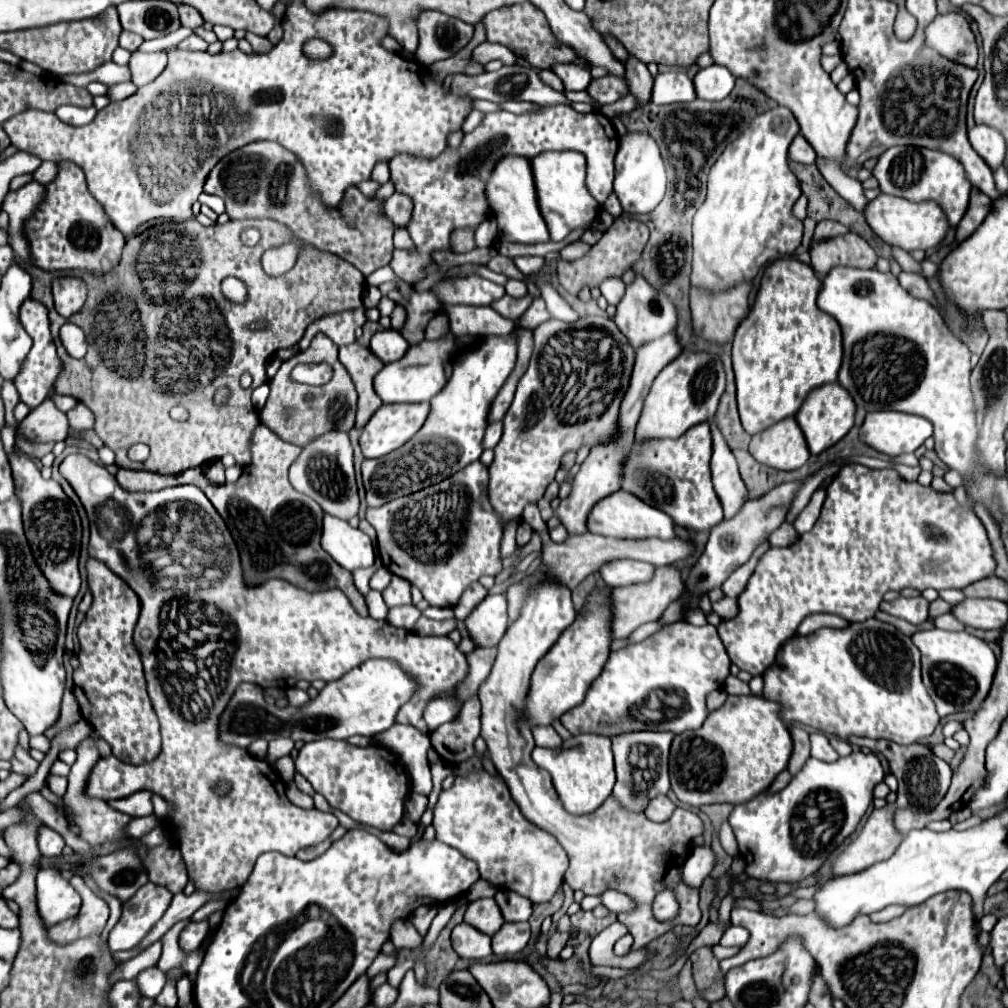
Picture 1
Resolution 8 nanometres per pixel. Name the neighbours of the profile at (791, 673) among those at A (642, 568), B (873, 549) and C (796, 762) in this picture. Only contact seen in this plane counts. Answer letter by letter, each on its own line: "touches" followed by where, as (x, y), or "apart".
A: apart
B: touches (777, 652)
C: touches (799, 725)

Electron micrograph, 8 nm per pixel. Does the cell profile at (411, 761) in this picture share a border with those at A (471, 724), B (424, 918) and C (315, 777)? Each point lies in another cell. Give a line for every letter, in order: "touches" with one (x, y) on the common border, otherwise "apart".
A: touches (430, 740)
B: apart
C: touches (399, 759)

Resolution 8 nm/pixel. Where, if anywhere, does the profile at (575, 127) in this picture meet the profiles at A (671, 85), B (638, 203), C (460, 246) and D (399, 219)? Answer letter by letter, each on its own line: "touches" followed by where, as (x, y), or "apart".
A: apart
B: touches (614, 164)
C: touches (457, 229)
D: touches (413, 204)

